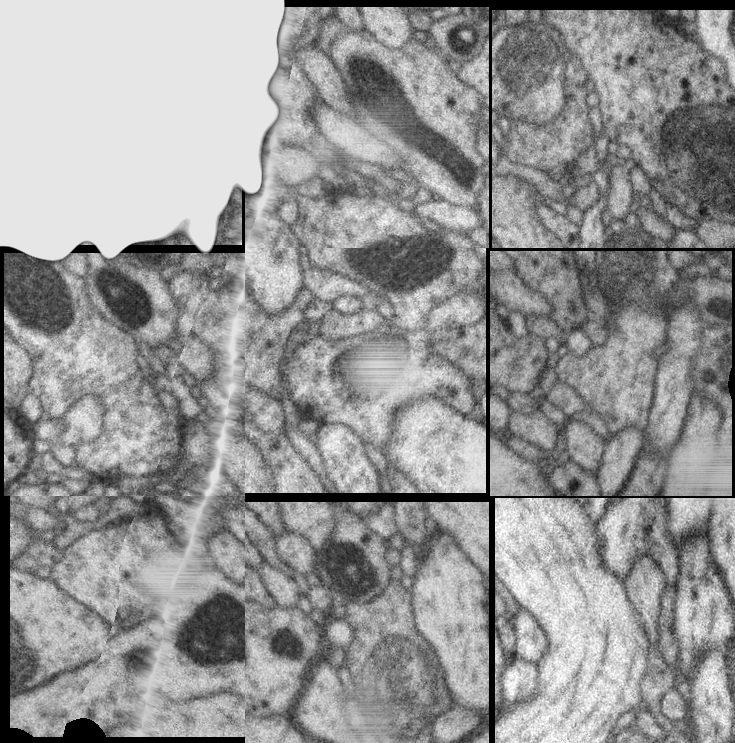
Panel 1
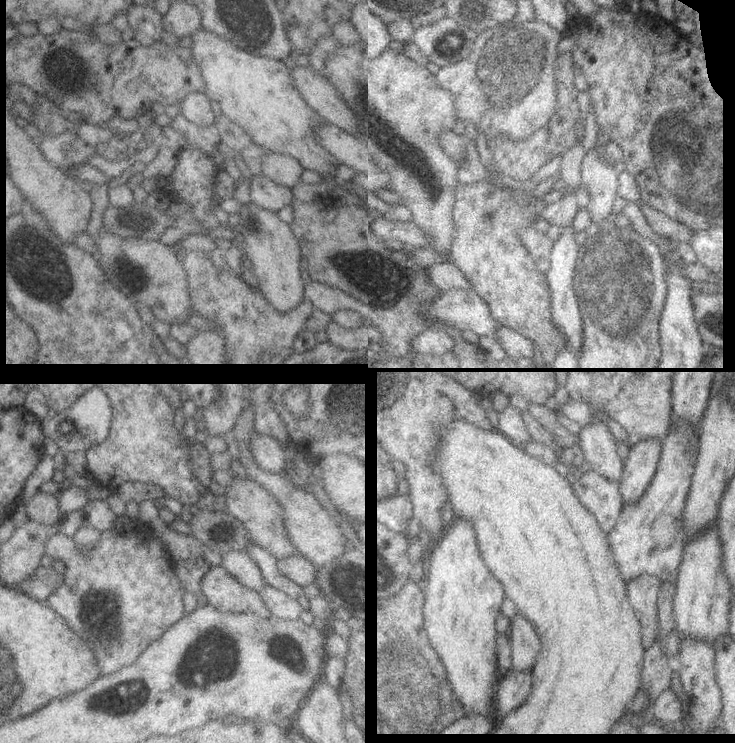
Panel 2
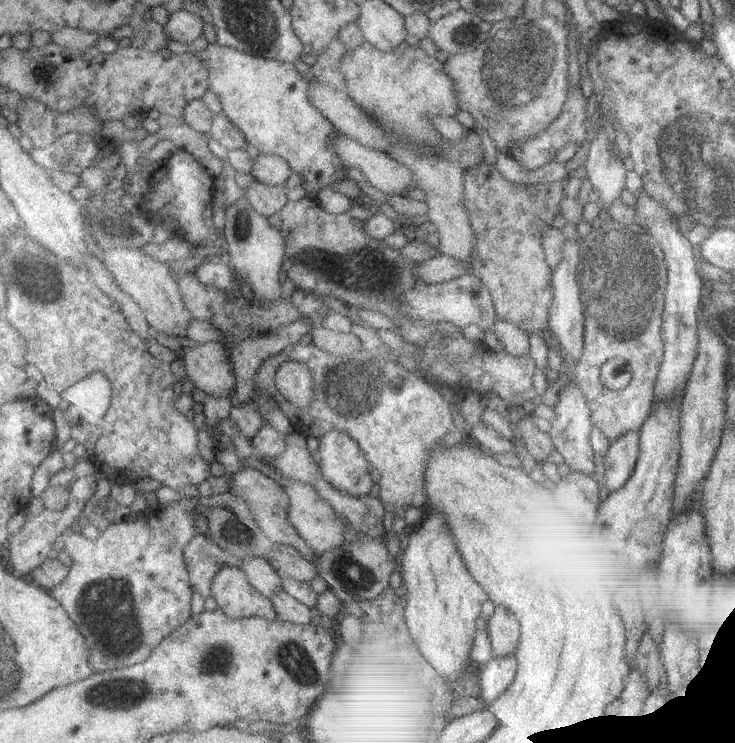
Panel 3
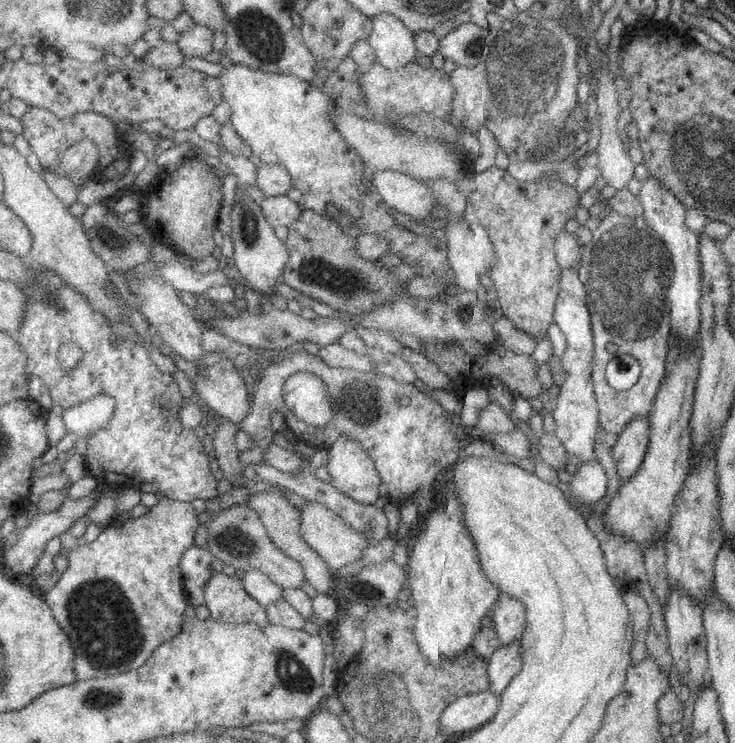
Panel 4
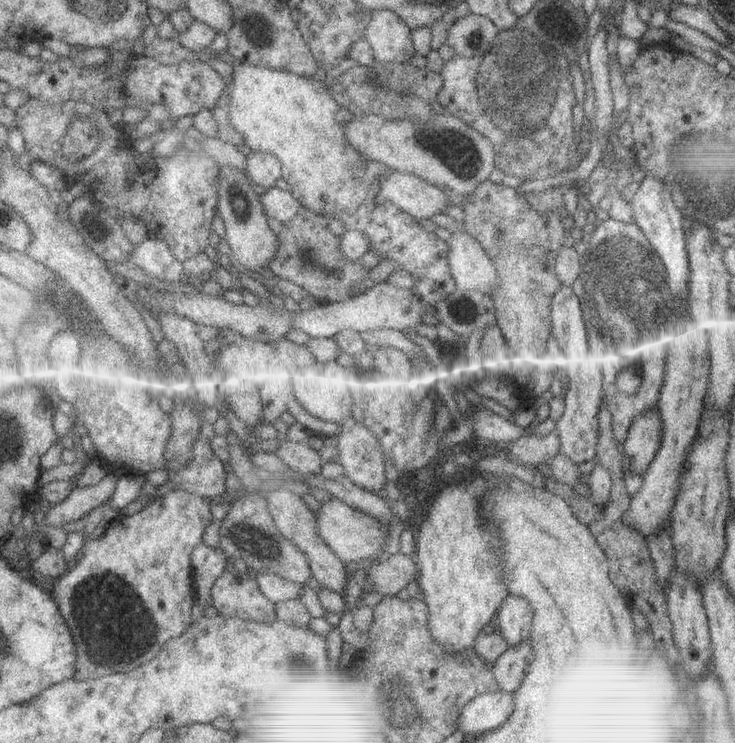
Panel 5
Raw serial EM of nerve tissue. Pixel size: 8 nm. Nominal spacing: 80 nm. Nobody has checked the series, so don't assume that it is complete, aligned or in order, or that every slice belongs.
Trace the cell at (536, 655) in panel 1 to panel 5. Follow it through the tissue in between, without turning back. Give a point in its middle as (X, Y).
(514, 618)

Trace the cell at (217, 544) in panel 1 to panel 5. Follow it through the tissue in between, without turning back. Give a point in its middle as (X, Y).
(237, 595)

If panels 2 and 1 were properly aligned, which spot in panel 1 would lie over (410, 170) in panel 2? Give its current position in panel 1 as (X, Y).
(440, 159)

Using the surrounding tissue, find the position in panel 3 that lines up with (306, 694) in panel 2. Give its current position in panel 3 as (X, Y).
(310, 696)

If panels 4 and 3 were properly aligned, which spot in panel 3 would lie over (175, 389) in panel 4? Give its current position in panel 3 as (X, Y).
(169, 376)

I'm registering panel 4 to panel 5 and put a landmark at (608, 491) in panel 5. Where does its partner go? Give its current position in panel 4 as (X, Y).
(603, 484)

